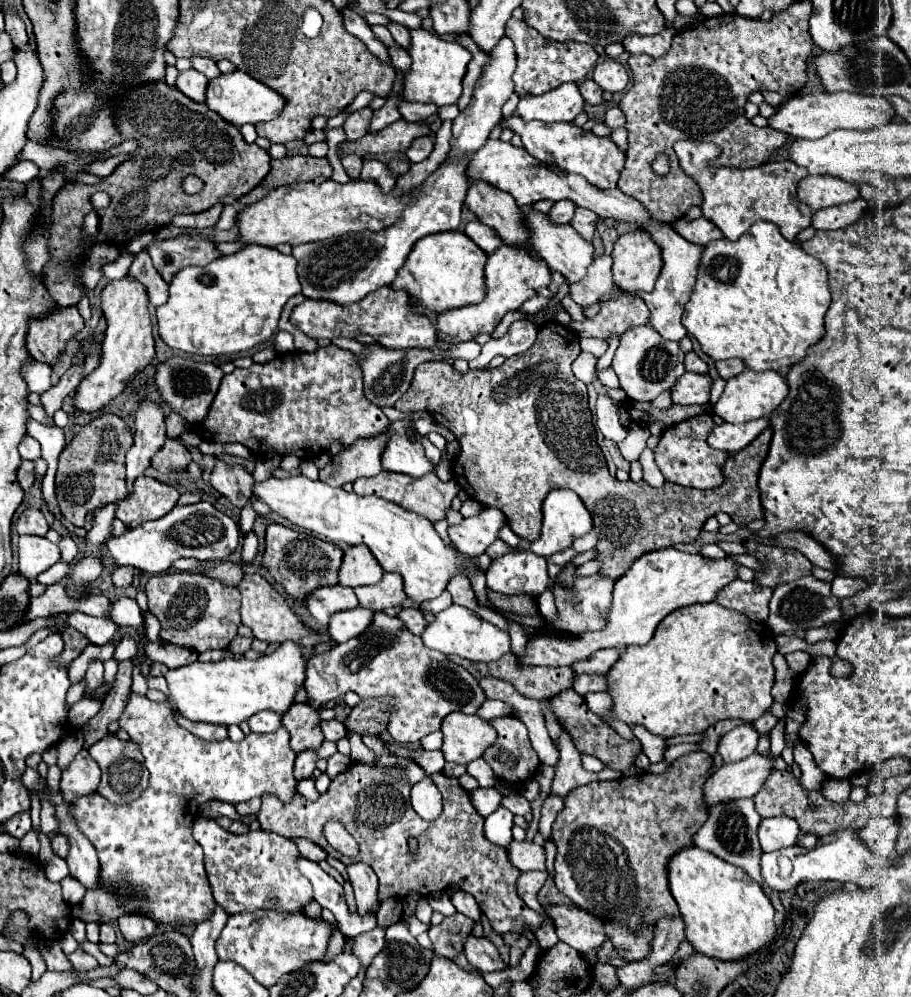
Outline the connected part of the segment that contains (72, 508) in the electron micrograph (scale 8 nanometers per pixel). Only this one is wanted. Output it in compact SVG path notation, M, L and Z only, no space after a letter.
M103 414L85 424L59 456L55 476L55 494L63 516L75 524L85 526L85 516L95 508L113 504L129 494L125 484L125 452L133 444L127 424L115 414Z

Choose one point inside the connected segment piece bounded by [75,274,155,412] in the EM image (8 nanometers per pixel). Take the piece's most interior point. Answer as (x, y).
(128, 347)

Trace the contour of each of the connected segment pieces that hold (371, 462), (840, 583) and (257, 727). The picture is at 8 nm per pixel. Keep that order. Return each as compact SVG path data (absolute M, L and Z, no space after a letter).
M387 430L377 434L377 436L373 436L373 438L357 440L355 444L347 446L345 450L341 450L339 454L335 454L331 458L331 462L319 472L319 480L329 484L329 486L343 486L345 482L355 482L361 476L377 476L383 470L383 466L381 466L381 452L385 450L387 440L389 440L389 432Z
M835 576L835 580L831 582L831 590L835 592L837 598L847 598L847 596L853 596L861 590L869 588L869 582L867 580L861 580L861 578L849 578L849 576Z
M257 712L257 716L247 722L253 732L275 732L281 726L281 716L277 716L277 712Z

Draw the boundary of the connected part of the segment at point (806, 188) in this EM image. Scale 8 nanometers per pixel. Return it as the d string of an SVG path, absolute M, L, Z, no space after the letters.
M805 176L799 182L797 198L815 212L859 198L859 188L835 176Z

